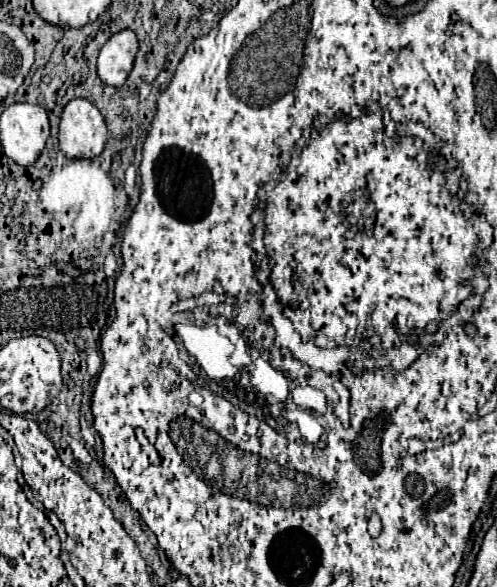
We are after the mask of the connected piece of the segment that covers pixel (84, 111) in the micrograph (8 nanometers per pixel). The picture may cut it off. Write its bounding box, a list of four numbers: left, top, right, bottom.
[59,98,107,158]

